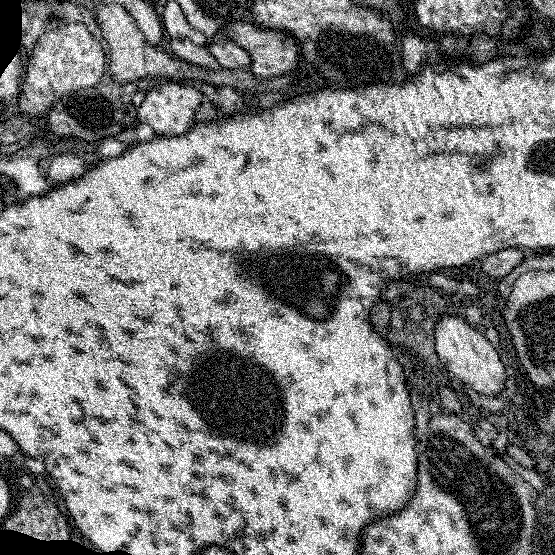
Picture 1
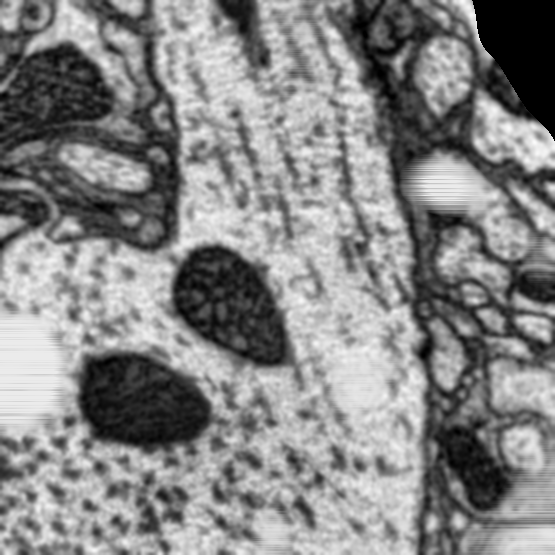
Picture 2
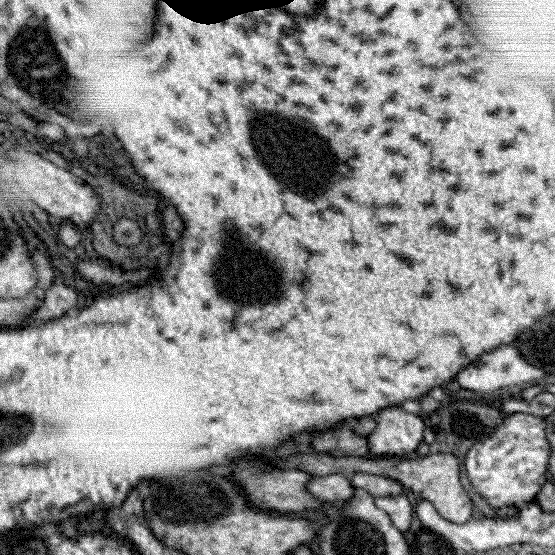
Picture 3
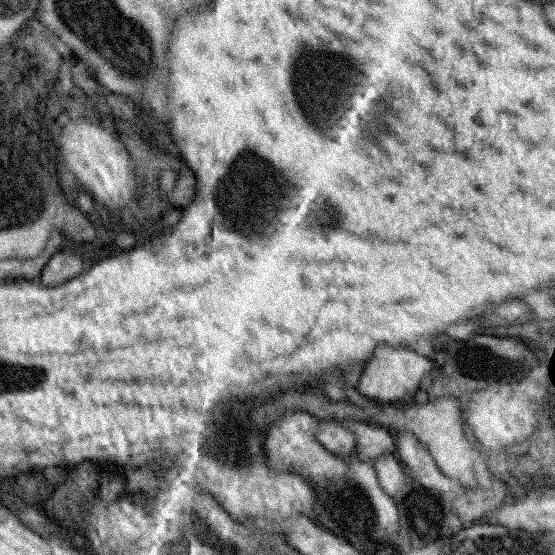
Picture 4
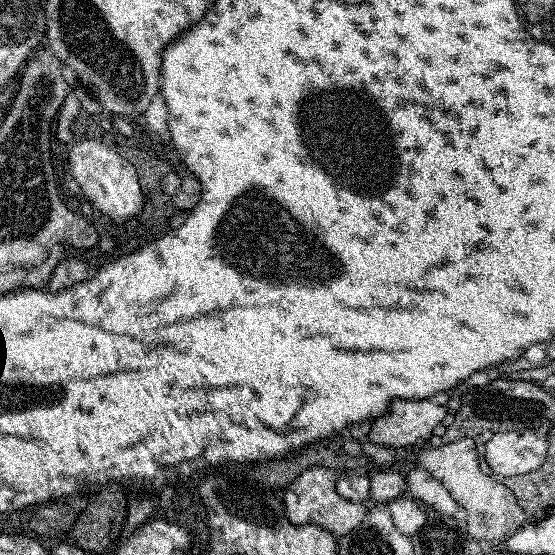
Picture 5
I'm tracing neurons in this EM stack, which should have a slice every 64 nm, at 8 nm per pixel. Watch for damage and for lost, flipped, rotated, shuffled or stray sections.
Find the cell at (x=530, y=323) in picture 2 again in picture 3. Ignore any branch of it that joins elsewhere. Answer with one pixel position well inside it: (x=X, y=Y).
(x=399, y=508)

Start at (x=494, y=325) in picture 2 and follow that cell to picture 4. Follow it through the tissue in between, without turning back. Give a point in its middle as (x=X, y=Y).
(x=371, y=443)

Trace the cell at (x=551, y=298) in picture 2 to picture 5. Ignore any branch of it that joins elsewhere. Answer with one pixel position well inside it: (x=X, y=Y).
(x=371, y=550)

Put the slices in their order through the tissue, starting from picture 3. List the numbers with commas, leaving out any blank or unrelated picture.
3, 1, 4, 5, 2

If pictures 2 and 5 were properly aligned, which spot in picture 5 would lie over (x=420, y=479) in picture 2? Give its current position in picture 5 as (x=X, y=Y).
(x=501, y=361)

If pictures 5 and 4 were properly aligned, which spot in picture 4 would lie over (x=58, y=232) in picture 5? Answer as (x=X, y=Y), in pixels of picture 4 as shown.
(x=56, y=223)

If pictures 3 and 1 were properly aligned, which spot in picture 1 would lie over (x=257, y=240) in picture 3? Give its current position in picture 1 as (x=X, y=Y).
(x=291, y=308)

